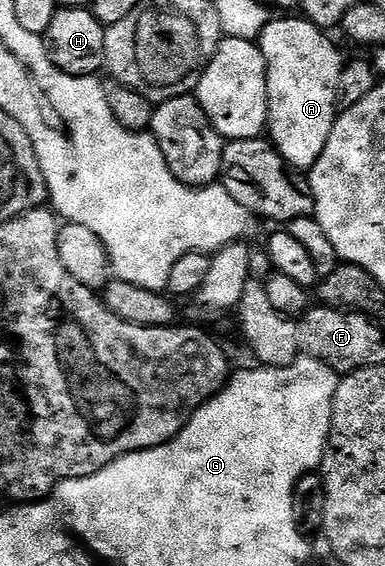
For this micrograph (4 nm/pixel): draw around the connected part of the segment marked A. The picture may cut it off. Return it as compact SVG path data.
M272 18L261 30L258 43L260 53L268 67L268 127L267 135L271 143L280 151L280 157L293 169L311 170L314 162L326 150L326 138L330 138L330 130L338 115L338 78L342 67L340 52L332 45L331 35L325 29L314 26L309 20L278 20Z

